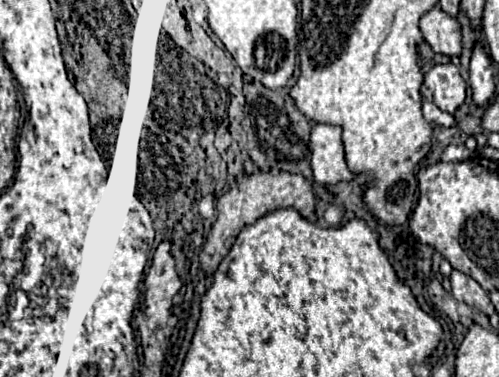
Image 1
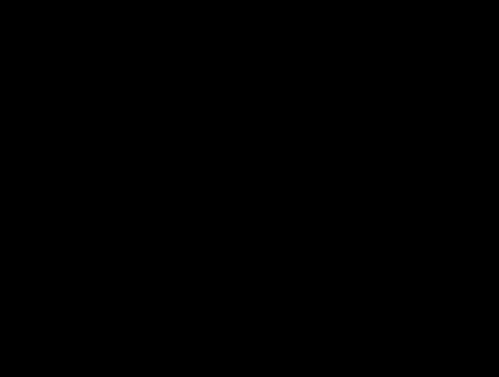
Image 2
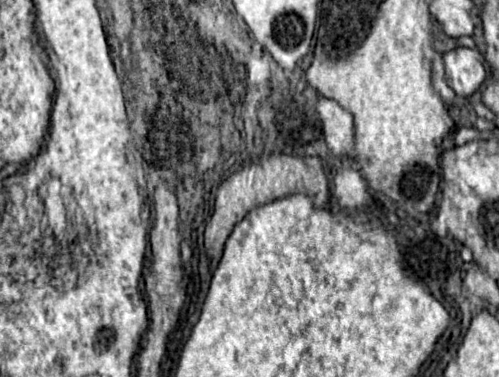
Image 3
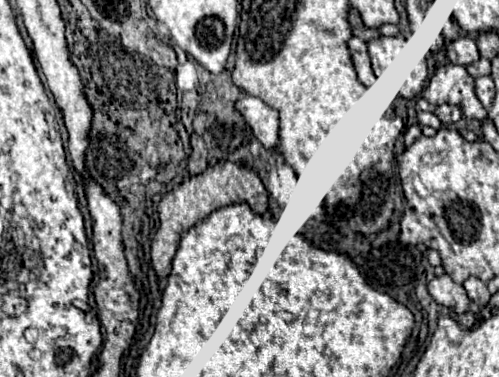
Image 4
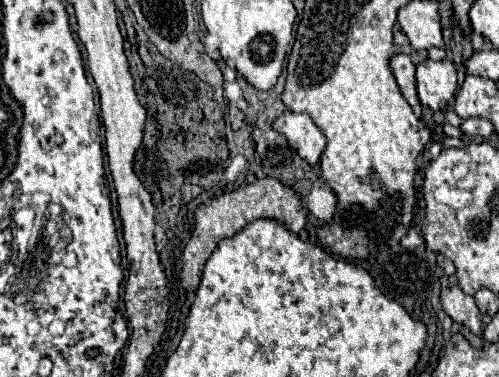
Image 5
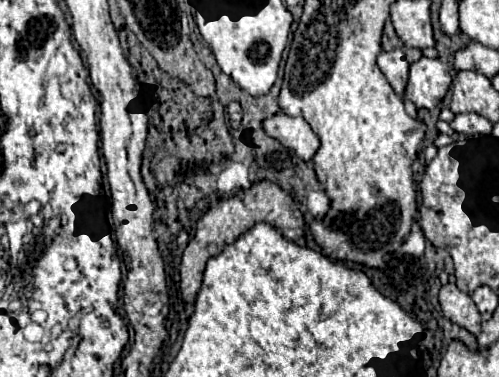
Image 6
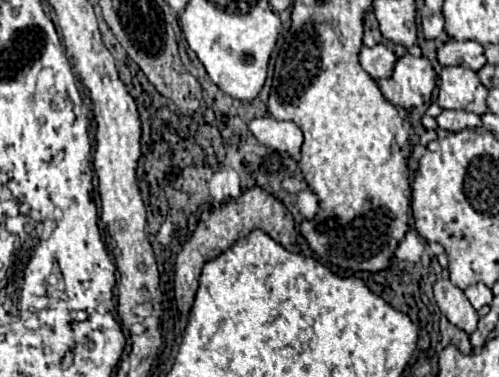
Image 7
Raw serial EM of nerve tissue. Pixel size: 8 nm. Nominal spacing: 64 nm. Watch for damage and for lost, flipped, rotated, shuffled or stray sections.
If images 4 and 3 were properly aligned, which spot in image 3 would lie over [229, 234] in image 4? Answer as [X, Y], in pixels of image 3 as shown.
[283, 228]

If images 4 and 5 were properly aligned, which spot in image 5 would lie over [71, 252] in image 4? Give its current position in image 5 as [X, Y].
[106, 256]

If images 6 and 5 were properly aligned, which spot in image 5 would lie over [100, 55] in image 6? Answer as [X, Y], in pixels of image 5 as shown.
[105, 49]

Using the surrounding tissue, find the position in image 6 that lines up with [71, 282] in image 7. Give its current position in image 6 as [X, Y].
[76, 272]

